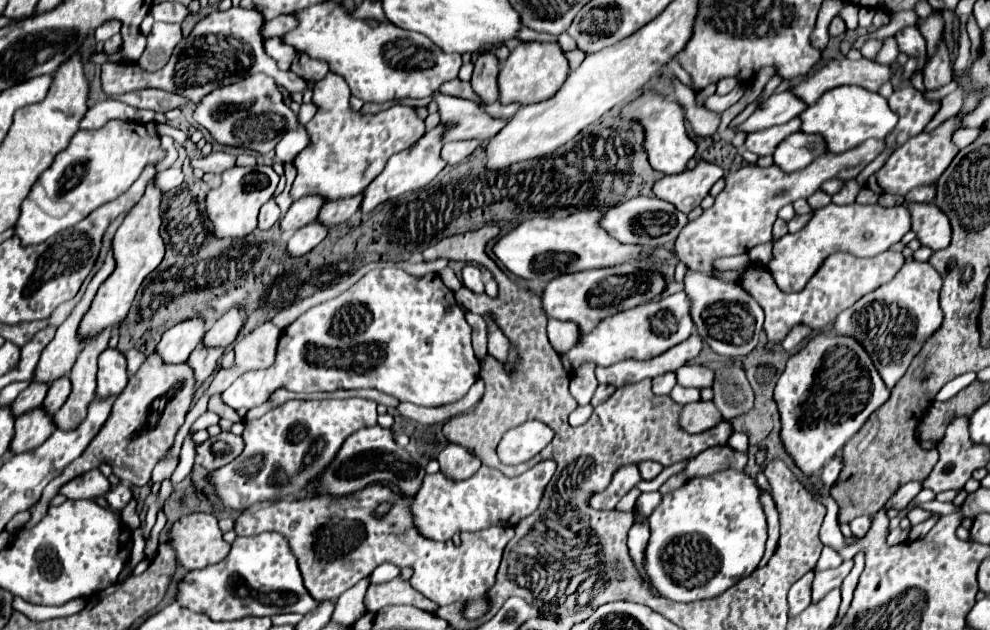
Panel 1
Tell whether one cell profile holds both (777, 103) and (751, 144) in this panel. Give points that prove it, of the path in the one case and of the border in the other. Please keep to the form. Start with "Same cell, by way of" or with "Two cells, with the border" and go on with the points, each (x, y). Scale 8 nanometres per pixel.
Two cells, with the border (747, 135), (749, 133), (757, 132), (758, 130), (765, 130), (770, 126), (785, 124), (786, 122), (789, 122), (790, 120), (799, 117)

